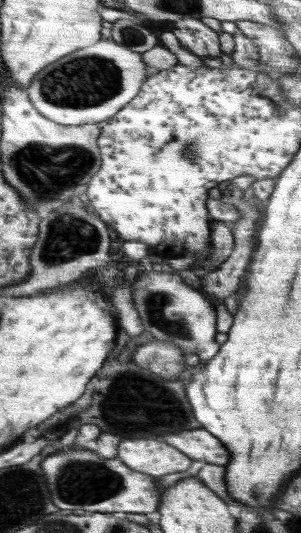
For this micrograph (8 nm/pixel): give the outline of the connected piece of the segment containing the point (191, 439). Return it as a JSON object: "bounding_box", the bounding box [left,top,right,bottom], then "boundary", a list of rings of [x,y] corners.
{"bounding_box":[161,429,229,466],"boundary":[[[191,429],[181,433],[167,433],[161,439],[191,459],[205,459],[207,463],[224,466],[229,461],[225,446],[205,429]]]}

